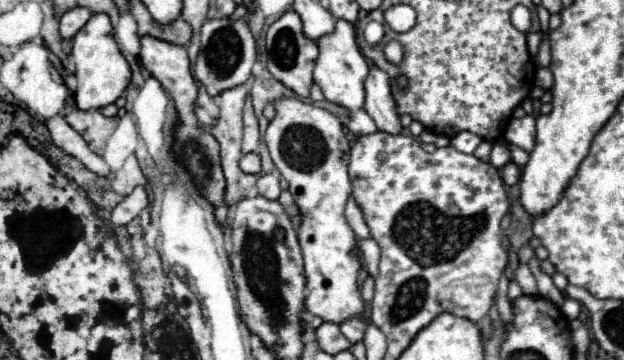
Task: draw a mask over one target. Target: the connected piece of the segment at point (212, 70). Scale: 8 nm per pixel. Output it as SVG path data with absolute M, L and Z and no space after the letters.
M222 17L210 19L202 25L202 47L194 65L194 79L198 79L206 87L206 93L210 97L216 97L226 89L242 85L250 77L254 61L256 61L256 45L244 19L230 21Z

